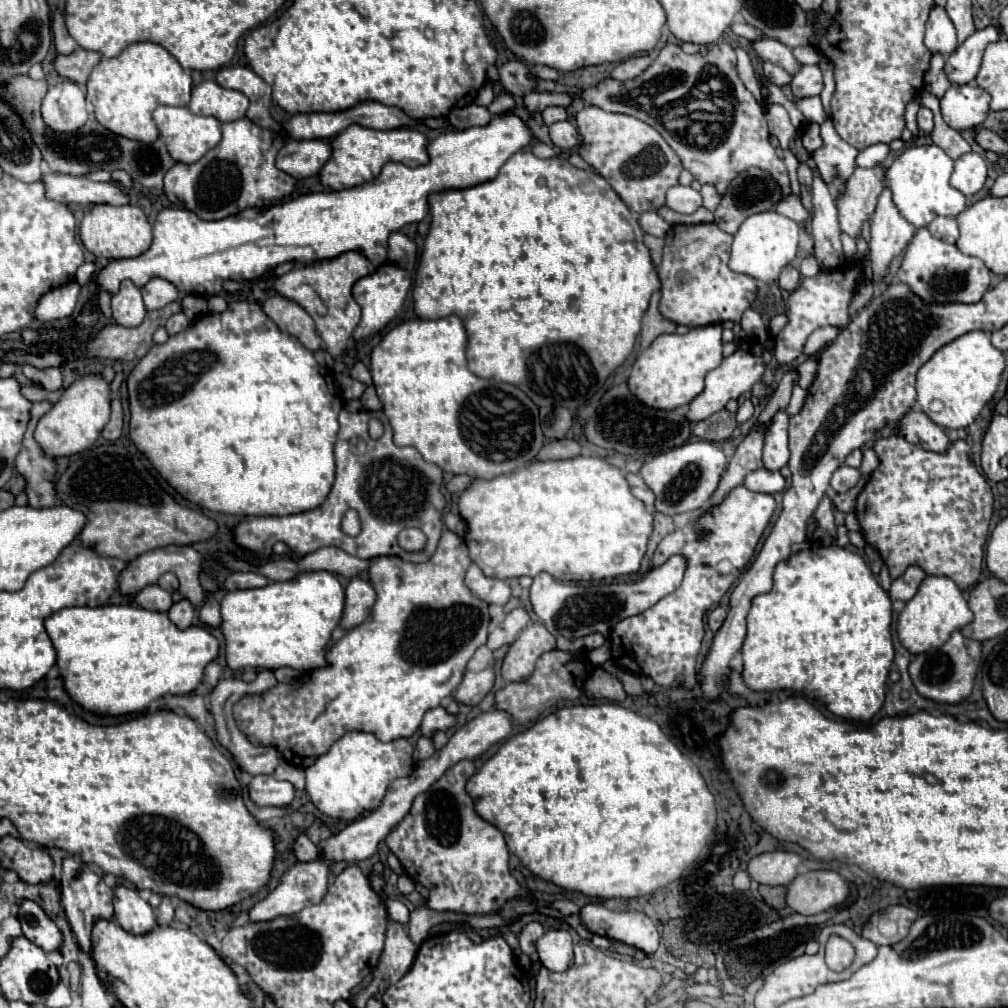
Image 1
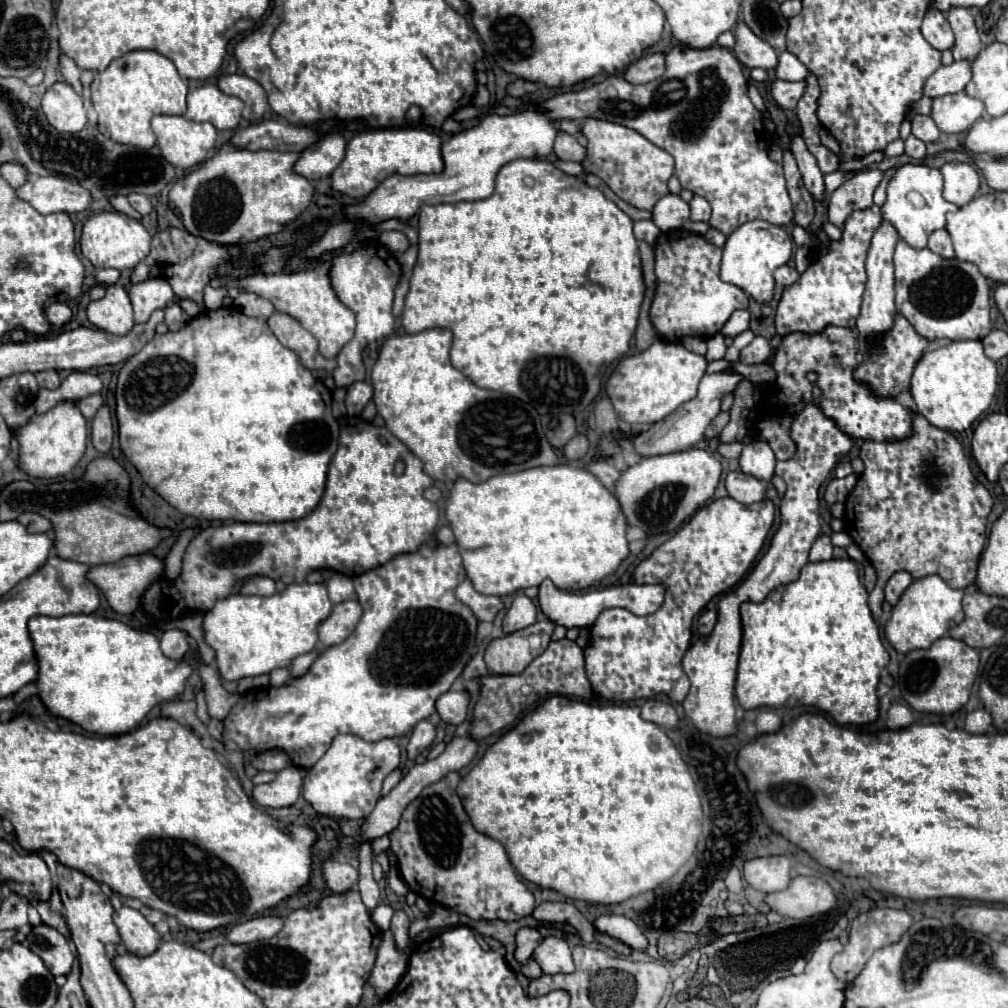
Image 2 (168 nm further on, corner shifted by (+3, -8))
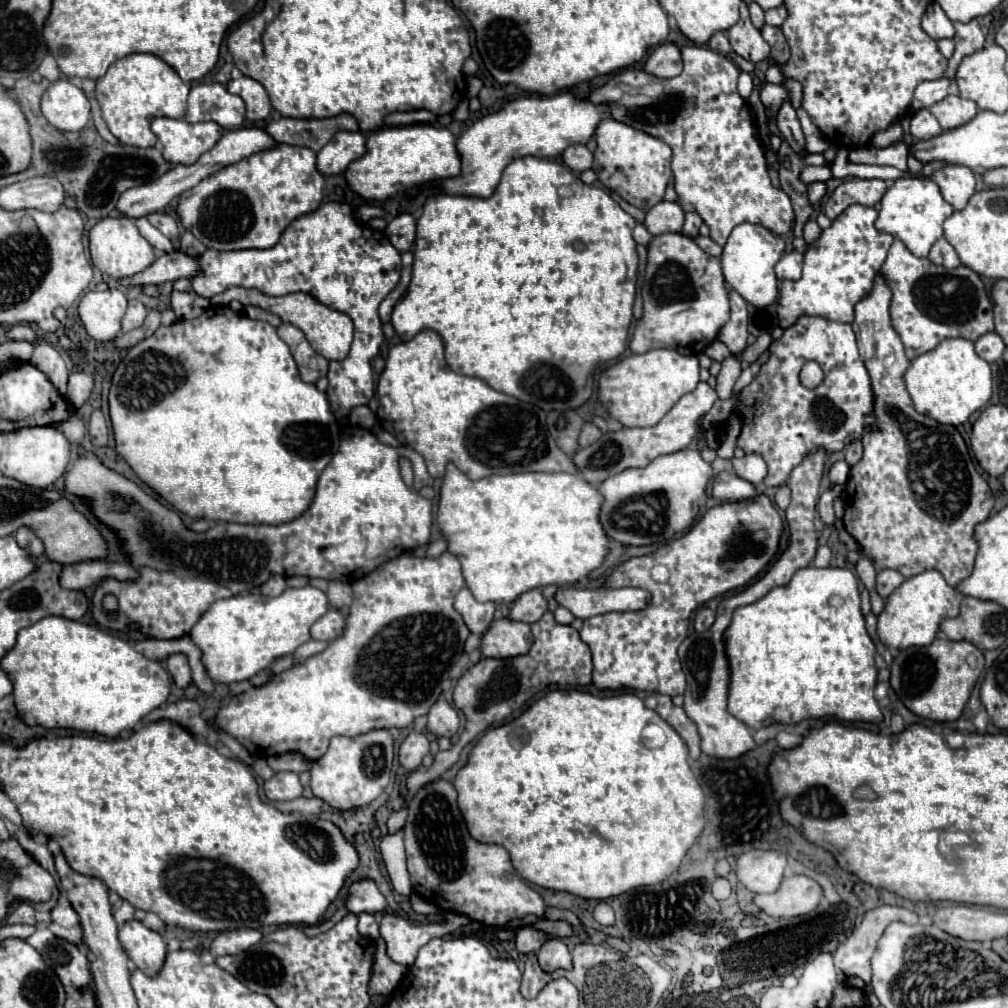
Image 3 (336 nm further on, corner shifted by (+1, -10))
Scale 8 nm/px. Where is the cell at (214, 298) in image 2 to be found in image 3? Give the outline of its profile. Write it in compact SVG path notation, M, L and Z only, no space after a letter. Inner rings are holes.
M323 203L317 211L301 215L299 219L291 221L287 229L283 231L279 243L271 249L245 249L245 251L207 249L205 253L195 255L195 261L199 263L199 275L191 277L189 281L193 291L207 299L223 293L229 287L255 287L257 291L263 291L265 295L289 295L295 291L307 291L309 295L319 299L323 305L345 313L353 321L355 335L353 335L349 355L343 361L329 363L327 399L337 419L347 417L351 409L369 403L369 399L375 393L371 359L379 353L379 347L383 343L383 331L381 331L377 307L385 299L385 295L391 289L395 289L395 285L401 279L401 253L391 245L391 241L387 239L383 231L377 231L365 223L359 223L353 215L353 207L347 203Z

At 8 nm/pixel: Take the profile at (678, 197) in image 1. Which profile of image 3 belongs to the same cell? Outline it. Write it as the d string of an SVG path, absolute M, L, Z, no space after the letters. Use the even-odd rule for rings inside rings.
M661 201L647 211L643 225L647 227L647 231L651 231L651 235L679 233L683 227L683 219L685 219L685 213L677 203Z

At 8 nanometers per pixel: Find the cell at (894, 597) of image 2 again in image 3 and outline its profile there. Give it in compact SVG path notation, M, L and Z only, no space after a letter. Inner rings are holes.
M883 569L883 571L877 573L877 585L875 585L875 589L877 589L877 593L883 599L887 599L891 595L891 591L897 589L903 581L905 581L905 577L899 571L895 571L895 569Z

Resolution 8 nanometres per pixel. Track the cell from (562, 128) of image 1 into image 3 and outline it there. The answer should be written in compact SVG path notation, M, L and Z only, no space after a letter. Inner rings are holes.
M569 145L569 147L563 151L563 163L565 163L571 171L575 171L575 173L587 171L587 169L591 169L593 153L591 153L585 145Z

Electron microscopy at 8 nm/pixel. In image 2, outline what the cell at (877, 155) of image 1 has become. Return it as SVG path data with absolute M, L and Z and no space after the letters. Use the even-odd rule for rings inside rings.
M837 171L831 175L825 175L825 195L833 193L837 187L841 187L847 179L851 179L857 171Z

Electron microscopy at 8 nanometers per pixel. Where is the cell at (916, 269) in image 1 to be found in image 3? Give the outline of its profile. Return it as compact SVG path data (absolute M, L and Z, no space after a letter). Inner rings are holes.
M895 239L879 275L891 289L891 325L899 333L909 359L935 349L947 337L977 341L981 335L993 331L991 301L979 275L969 267L947 271L929 259L915 257L903 241Z

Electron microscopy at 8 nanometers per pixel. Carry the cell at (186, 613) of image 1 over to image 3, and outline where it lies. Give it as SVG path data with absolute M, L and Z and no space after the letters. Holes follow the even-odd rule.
M171 655L167 659L167 669L169 669L177 687L185 689L191 683L191 669L189 669L189 663L187 663L185 655Z

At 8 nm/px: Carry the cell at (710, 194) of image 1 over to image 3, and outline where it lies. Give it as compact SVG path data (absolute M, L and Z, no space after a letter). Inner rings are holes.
M687 213L685 215L685 225L683 225L683 231L681 233L687 235L687 237L691 237L691 239L695 239L697 233L699 233L701 223L703 223L703 219L697 213Z

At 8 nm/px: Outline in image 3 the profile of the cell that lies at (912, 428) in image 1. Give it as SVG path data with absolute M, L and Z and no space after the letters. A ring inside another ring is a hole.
M799 317L791 327L783 331L783 337L771 343L769 359L761 365L755 379L743 387L735 401L735 411L741 417L741 433L737 437L737 447L745 453L757 453L767 463L765 487L779 487L789 479L789 473L815 451L835 453L847 447L851 441L861 439L863 431L873 425L873 391L867 369L857 353L855 333L849 323L829 321L825 317ZM807 361L817 361L823 369L823 381L819 387L803 387L799 381L799 371Z

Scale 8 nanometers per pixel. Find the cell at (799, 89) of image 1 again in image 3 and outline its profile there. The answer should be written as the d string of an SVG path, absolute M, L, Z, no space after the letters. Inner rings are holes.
M763 85L761 87L761 103L767 107L767 111L777 113L779 105L789 97L789 93L785 91L783 85Z

